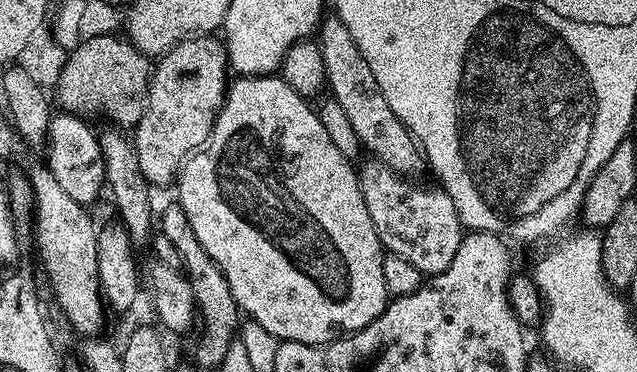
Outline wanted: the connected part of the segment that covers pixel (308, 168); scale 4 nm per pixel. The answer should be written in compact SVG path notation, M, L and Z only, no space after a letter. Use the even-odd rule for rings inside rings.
M277 74L273 75L243 75L235 78L229 84L226 99L214 122L214 128L205 143L182 164L181 171L176 176L177 206L184 209L188 217L188 225L192 233L196 233L196 241L216 261L216 265L224 273L228 285L232 289L232 297L238 303L238 310L243 316L251 315L264 330L270 335L275 335L275 340L288 343L308 343L321 345L333 343L335 339L341 339L351 335L353 331L364 329L380 313L384 313L388 296L384 285L384 265L382 256L384 248L380 237L376 233L376 225L372 225L372 217L368 217L368 205L364 201L364 193L358 184L359 172L354 171L355 164L340 149L332 137L328 137L328 129L320 121L317 110L292 85L288 85Z

